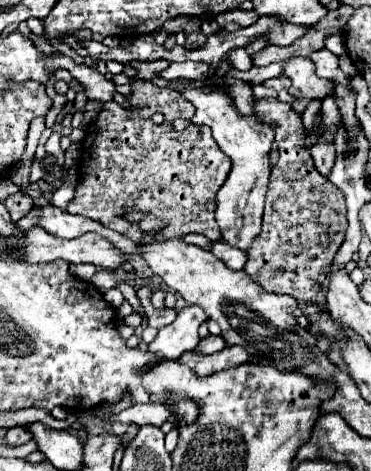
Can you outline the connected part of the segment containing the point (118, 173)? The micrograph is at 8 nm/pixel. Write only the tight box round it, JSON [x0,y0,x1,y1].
[68,81,230,243]

